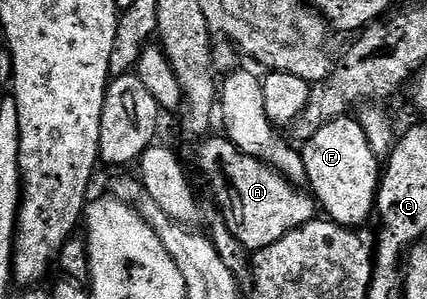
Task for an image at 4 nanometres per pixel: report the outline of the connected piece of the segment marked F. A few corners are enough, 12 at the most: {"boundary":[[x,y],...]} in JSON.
{"boundary":[[356,116],[304,142],[320,212],[359,227],[377,207],[382,162]]}

